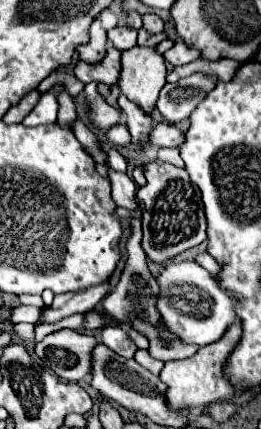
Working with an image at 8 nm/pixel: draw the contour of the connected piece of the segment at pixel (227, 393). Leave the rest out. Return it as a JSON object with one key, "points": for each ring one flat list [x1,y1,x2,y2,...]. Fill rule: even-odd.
{"points":[[235,322,227,328,223,338,199,348,191,358,167,362,165,368,161,370,161,380,169,386,167,400,171,402,171,406,199,408,199,406,209,406,217,398,225,398,225,400,231,398,233,386,229,386,229,382,223,378,223,366,225,366,227,354,231,354,231,350,239,342,239,338,241,338,241,324]]}

